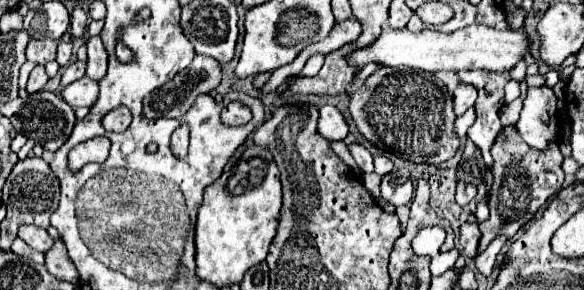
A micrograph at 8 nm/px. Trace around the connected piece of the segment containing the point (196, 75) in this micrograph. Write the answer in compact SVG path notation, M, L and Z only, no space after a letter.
M194 56L192 64L178 74L172 82L166 82L162 88L154 90L144 98L144 116L148 118L180 118L194 104L198 94L208 94L220 84L220 64L210 56Z

